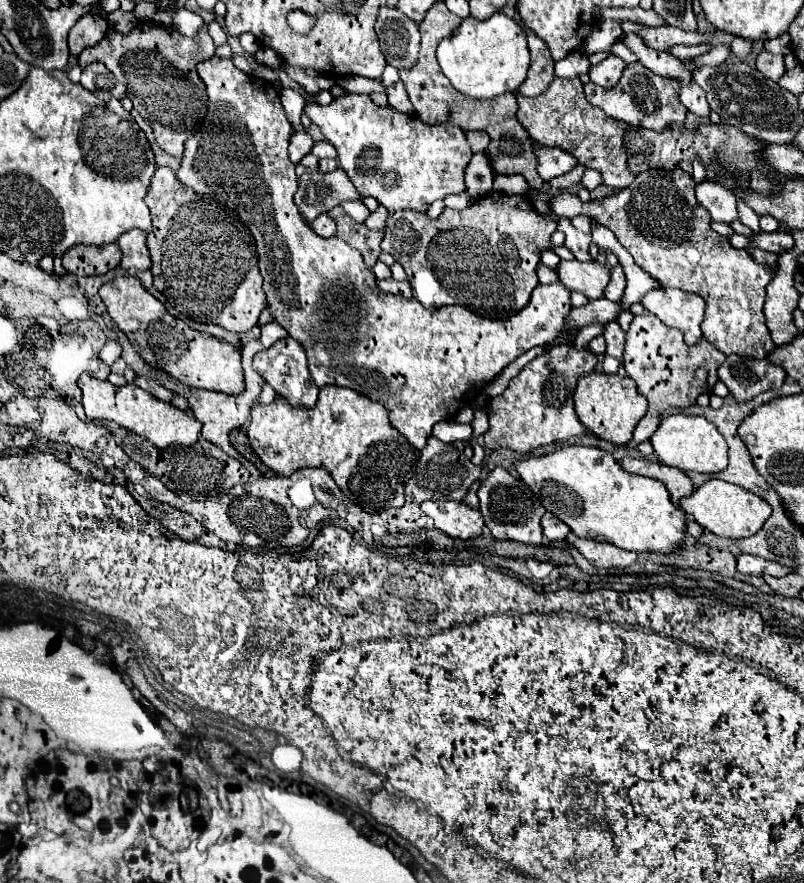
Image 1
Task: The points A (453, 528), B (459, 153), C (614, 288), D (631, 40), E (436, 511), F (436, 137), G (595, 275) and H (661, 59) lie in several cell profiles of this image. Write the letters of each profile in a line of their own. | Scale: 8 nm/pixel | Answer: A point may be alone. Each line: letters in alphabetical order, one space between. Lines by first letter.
A E
B F
C
D H
G

